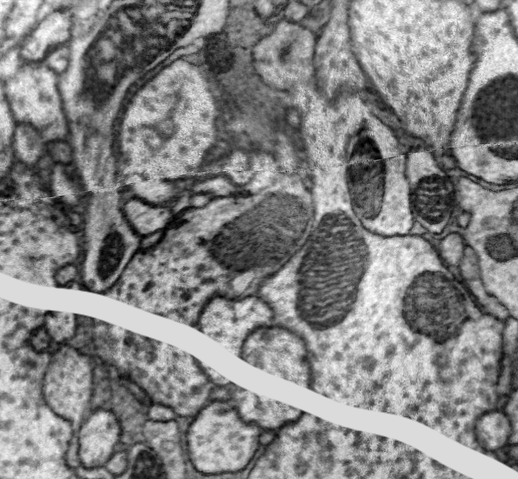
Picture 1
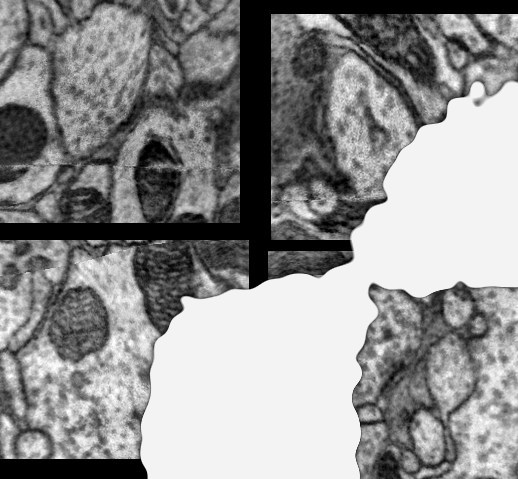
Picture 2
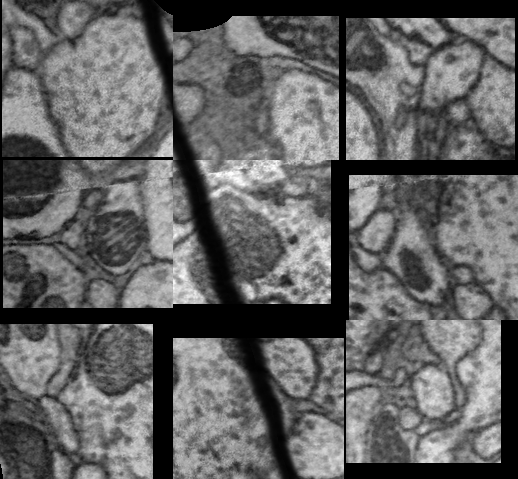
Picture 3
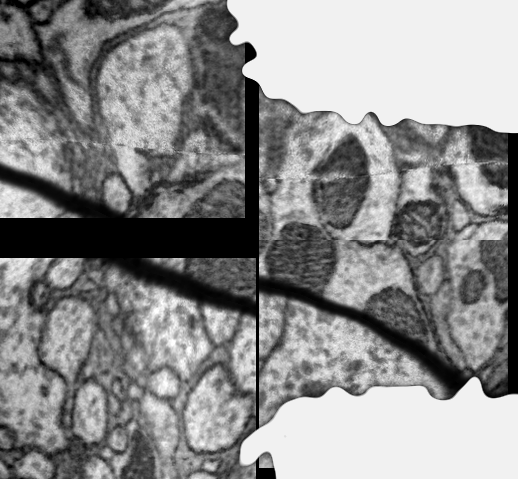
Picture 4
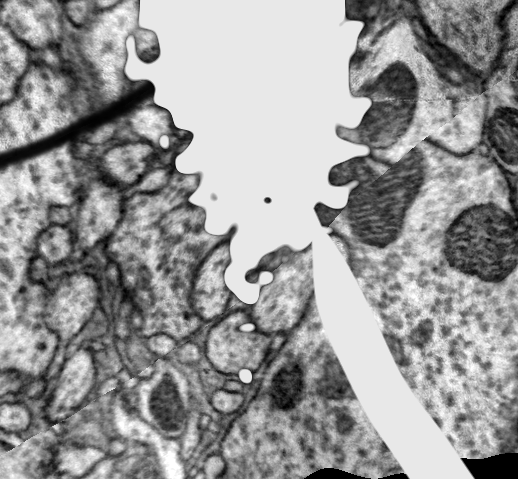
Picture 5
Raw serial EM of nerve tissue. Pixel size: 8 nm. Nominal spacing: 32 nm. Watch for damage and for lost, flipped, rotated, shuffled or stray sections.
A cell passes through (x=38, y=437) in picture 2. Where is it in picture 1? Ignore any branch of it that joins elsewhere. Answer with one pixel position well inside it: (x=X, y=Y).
(x=494, y=431)

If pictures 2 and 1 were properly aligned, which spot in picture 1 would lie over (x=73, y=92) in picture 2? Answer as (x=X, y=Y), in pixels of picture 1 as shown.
(x=446, y=65)

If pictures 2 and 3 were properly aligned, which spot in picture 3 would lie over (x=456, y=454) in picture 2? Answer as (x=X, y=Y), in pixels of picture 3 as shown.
(x=464, y=400)

